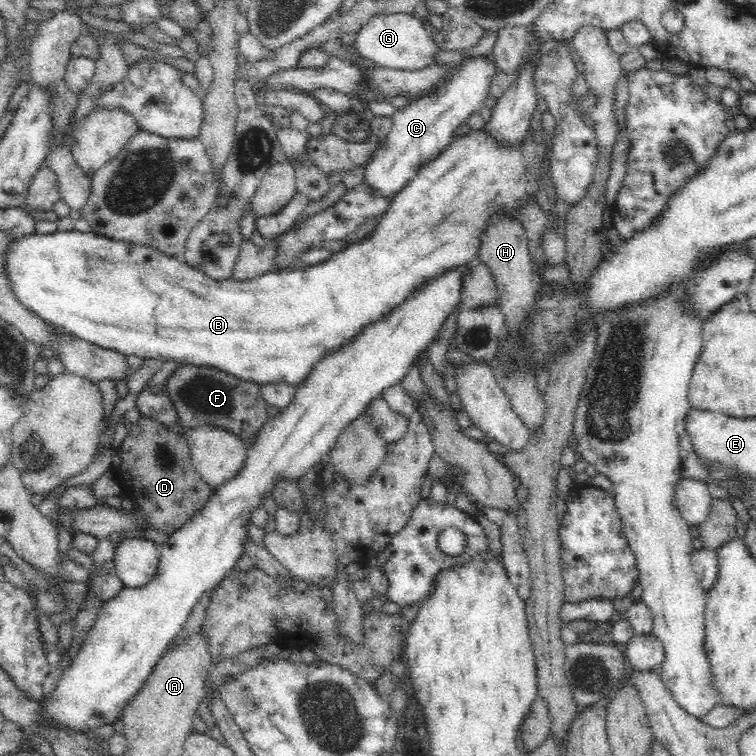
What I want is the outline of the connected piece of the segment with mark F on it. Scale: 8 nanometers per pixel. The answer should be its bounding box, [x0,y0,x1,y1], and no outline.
[162,365,271,446]

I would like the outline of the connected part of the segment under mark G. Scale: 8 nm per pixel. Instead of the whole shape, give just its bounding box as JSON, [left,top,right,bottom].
[355,13,441,71]

